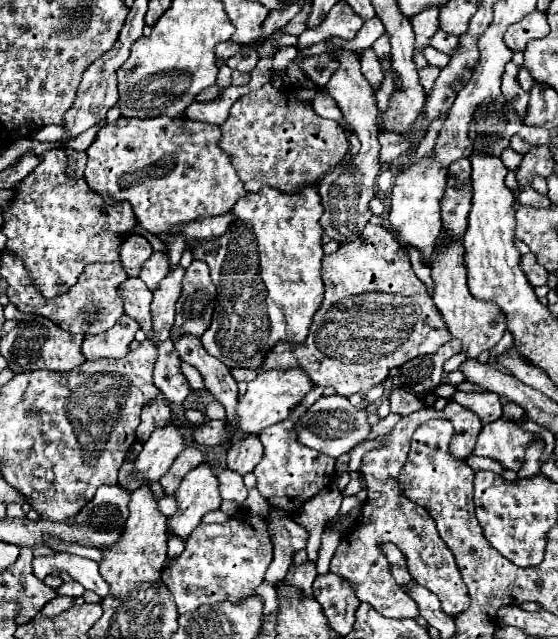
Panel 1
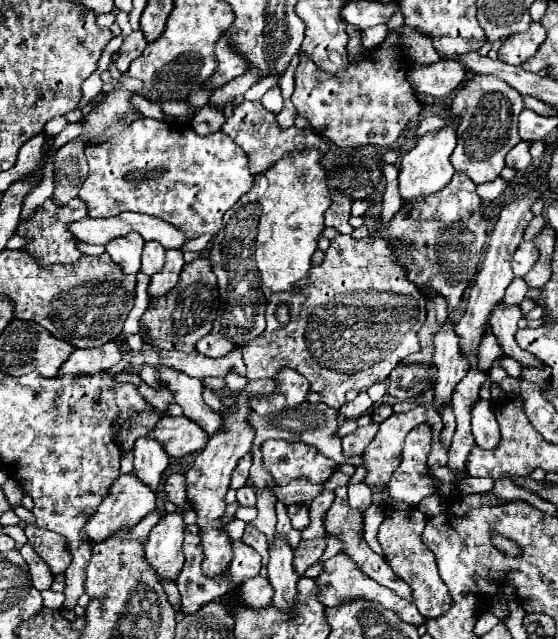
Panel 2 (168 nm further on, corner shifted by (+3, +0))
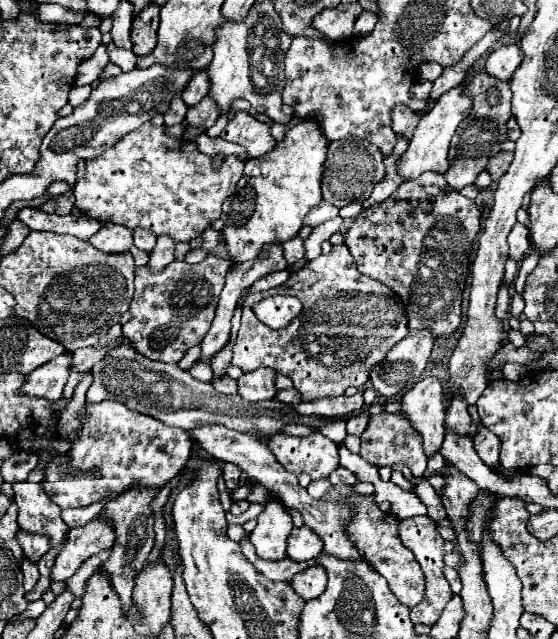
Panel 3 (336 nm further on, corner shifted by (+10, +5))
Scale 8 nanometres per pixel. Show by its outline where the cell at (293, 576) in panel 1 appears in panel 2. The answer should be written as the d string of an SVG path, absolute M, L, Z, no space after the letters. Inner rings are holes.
M312 539L308 543L300 541L298 549L294 551L294 563L292 563L294 565L294 571L300 577L304 577L306 575L306 569L322 557L324 549L326 549L326 539Z

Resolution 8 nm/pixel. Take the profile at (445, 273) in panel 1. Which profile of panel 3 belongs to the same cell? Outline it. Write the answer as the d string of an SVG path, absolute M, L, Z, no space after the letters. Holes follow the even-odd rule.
M425 378L403 398L399 414L409 420L423 440L423 452L431 458L443 444L445 426L445 386L437 378Z

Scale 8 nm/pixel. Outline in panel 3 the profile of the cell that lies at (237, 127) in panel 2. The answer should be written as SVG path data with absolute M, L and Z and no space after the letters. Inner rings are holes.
M239 112L223 130L223 140L247 148L249 158L257 158L275 148L275 140L269 134L269 124L257 120L249 112Z

